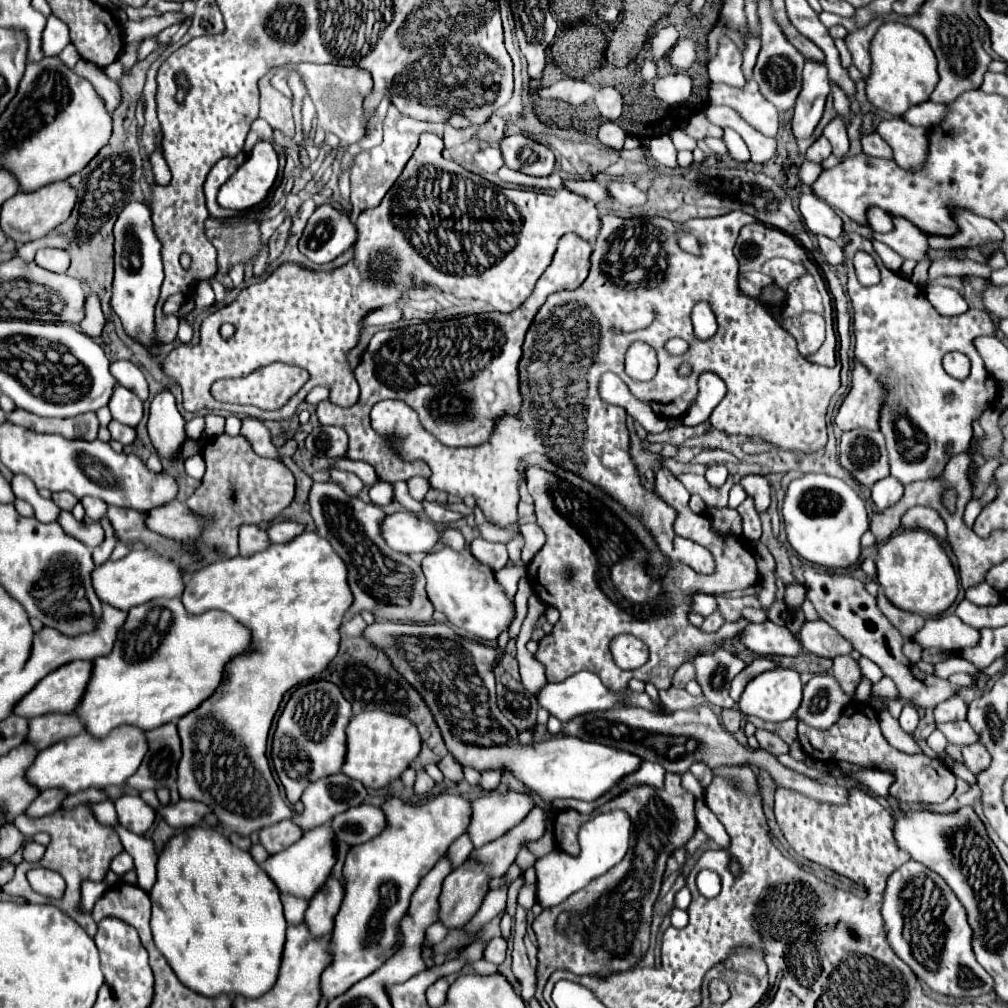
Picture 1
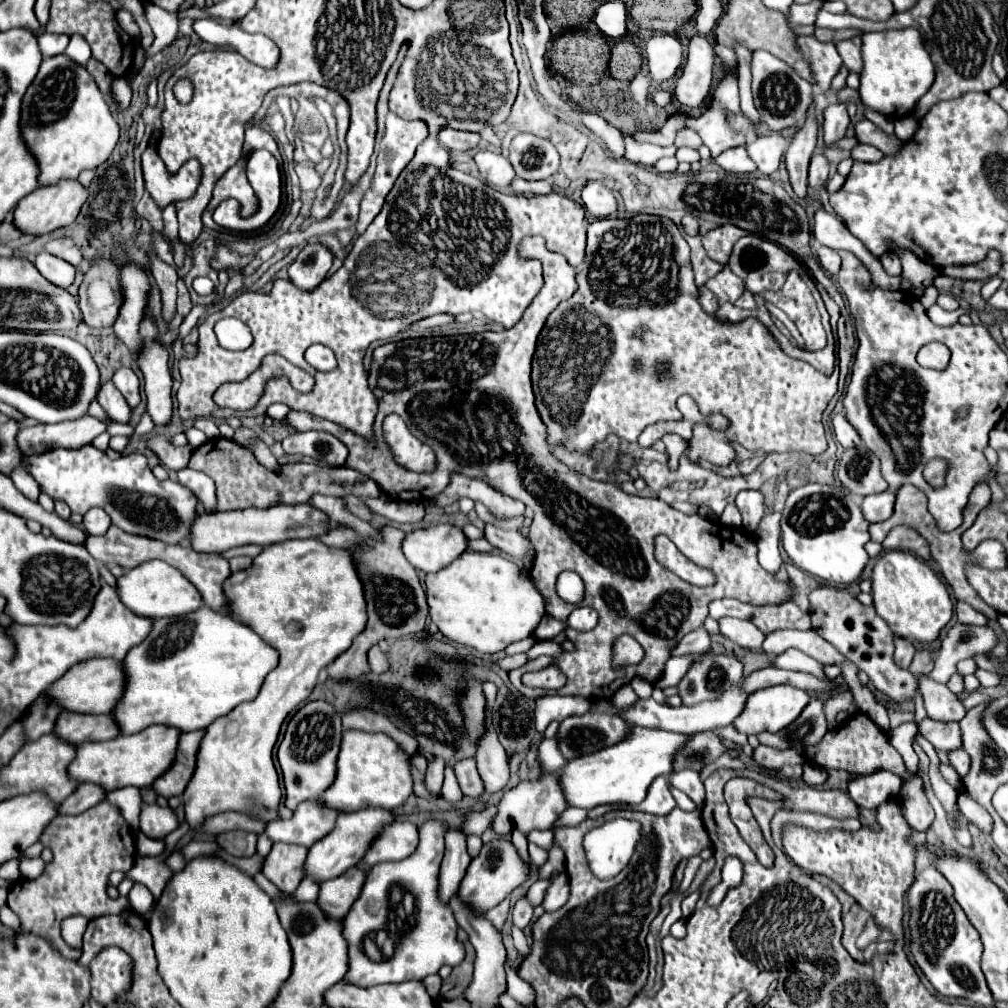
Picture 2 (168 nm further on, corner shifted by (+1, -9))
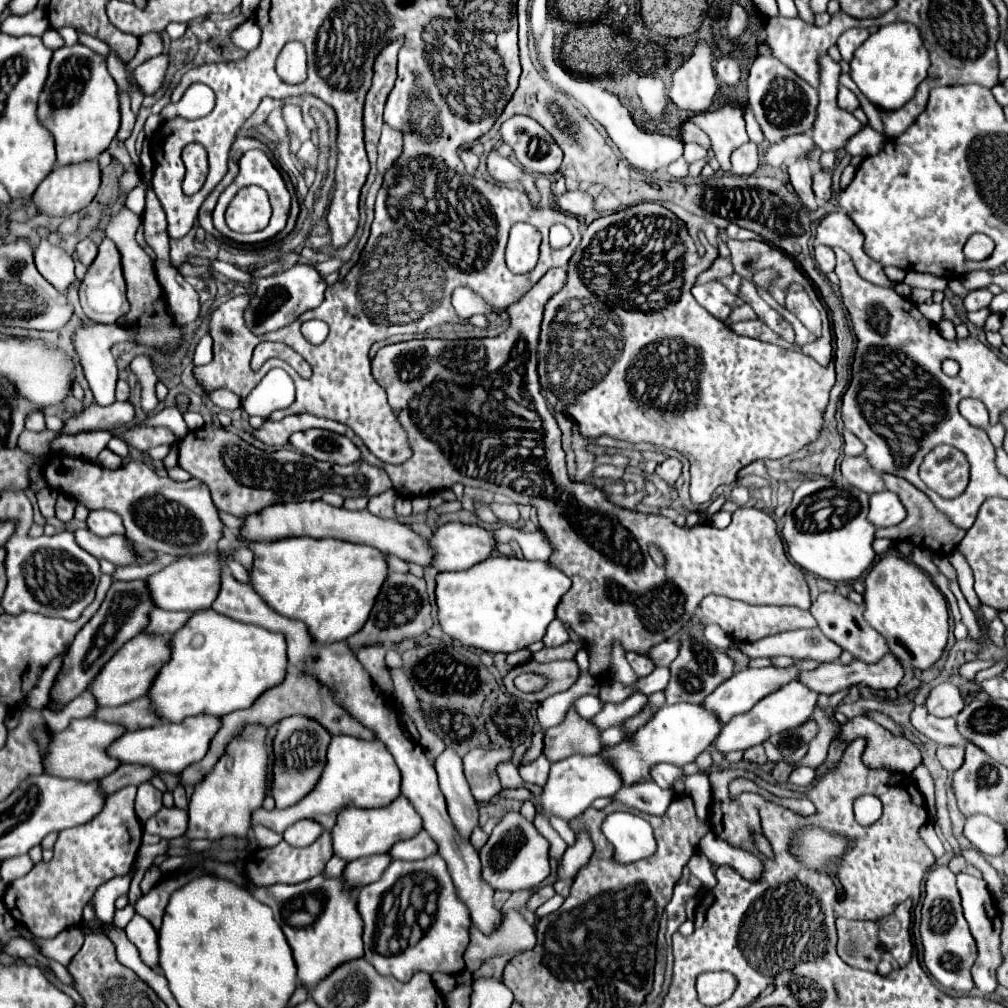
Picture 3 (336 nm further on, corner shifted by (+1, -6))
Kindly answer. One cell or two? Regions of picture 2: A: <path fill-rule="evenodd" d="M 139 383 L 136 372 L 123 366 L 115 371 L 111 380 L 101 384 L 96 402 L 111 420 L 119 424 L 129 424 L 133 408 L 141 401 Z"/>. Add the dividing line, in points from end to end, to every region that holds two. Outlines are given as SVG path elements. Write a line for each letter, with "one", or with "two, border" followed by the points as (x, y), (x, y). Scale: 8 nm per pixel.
A: two, border (111, 380), (110, 382), (132, 408)

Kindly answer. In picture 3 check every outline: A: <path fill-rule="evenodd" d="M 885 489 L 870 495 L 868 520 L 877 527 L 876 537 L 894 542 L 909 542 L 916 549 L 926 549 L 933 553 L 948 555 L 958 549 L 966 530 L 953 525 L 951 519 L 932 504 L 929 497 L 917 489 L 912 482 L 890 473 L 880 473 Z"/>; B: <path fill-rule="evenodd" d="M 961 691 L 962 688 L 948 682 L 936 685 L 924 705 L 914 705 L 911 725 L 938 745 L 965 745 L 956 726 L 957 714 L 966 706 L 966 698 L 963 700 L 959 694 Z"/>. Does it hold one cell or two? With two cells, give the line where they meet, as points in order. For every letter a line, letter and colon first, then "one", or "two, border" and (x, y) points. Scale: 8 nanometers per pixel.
A: two, border (886, 489), (892, 491), (901, 502), (906, 516), (895, 525), (877, 529)
B: two, border (924, 704), (926, 709), (934, 715), (955, 717)

